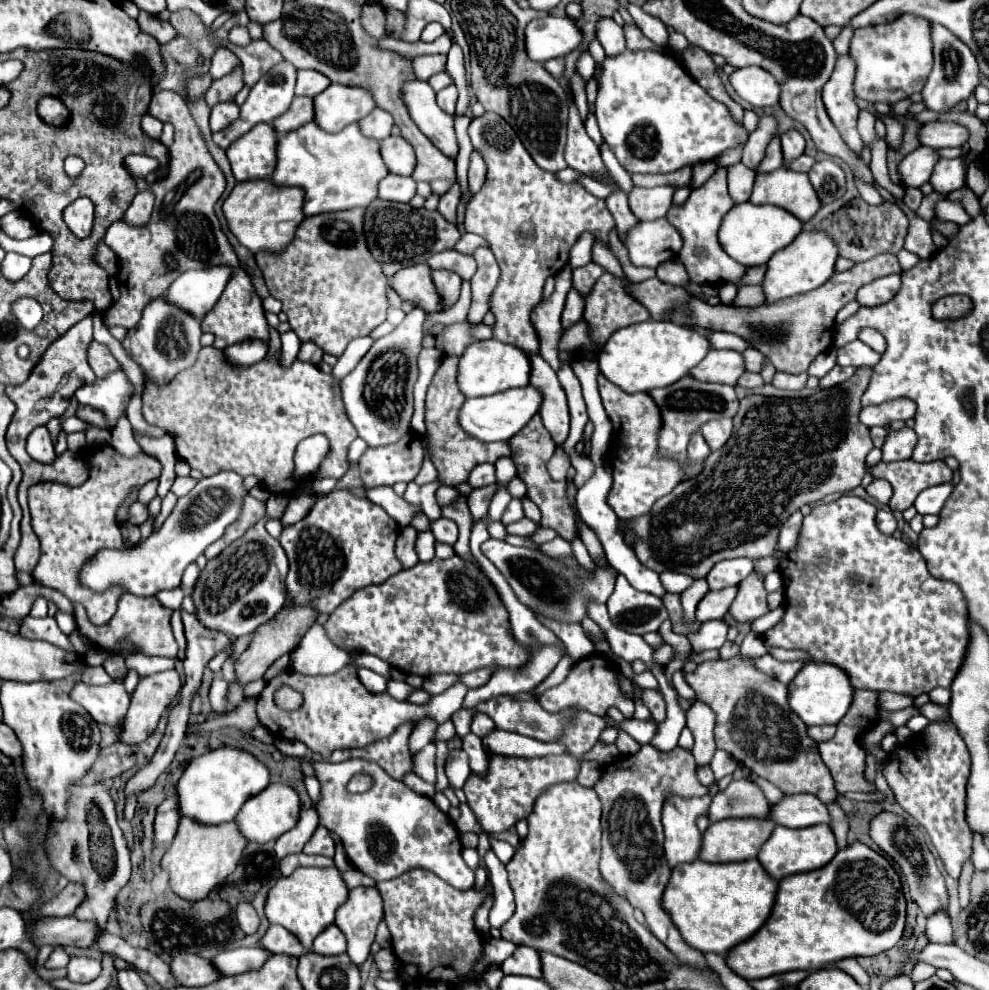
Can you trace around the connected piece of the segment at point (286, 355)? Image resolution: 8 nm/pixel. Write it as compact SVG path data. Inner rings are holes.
M287 331L281 335L281 363L283 363L283 367L289 367L295 361L299 347L301 347L301 341L293 331Z

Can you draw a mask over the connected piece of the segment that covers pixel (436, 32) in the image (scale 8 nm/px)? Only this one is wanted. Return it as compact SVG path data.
M429 23L429 25L423 29L423 33L421 33L421 41L435 41L435 39L441 37L441 35L443 35L441 23Z

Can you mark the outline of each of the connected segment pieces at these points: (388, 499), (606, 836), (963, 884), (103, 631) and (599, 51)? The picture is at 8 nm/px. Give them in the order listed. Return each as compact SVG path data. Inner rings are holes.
M383 486L371 489L367 491L367 498L379 507L383 507L399 523L399 527L411 525L411 519L421 511L417 505L404 503L404 499L398 497L392 487Z
M641 747L641 751L637 755L619 755L619 759L611 765L605 767L601 779L597 781L597 785L593 787L595 793L599 795L601 803L603 803L603 839L601 839L601 861L599 861L599 871L601 877L613 887L613 891L617 895L623 895L623 899L627 899L635 909L641 909L645 919L647 919L647 929L675 955L679 955L679 959L687 959L687 963L695 963L695 967L707 967L707 961L703 957L701 951L685 945L681 933L677 931L675 923L671 921L669 913L661 907L661 899L663 899L663 891L667 887L667 879L669 879L669 867L663 855L663 831L661 831L661 809L663 803L667 801L669 795L679 795L685 799L691 797L701 797L707 795L709 789L703 787L697 779L697 771L695 771L695 759L691 759L691 751L685 751L681 747L677 747L675 751L663 753L663 751L655 751L655 747Z
M965 861L963 873L959 877L959 903L961 903L961 907L969 905L969 879L971 879L971 875L973 875L973 863Z
M125 593L119 601L117 613L113 619L103 625L95 627L83 607L79 603L73 603L75 611L75 623L77 631L95 647L95 649L111 649L111 651L127 651L127 649L137 649L143 651L143 655L157 655L157 657L177 657L177 641L173 637L169 619L171 619L171 609L163 607L155 597L135 597L131 593Z
M597 39L589 45L589 53L591 53L591 57L595 59L595 73L593 73L593 79L599 83L599 67L601 67L601 63L603 63L603 57L605 57L605 51L603 51L603 47L597 43Z

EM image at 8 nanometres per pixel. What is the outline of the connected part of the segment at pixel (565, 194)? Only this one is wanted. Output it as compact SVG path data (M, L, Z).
M485 111L481 117L473 117L469 125L469 137L473 149L481 153L487 165L487 181L479 195L475 195L465 211L465 229L469 233L477 233L491 243L491 251L501 267L499 283L491 295L491 311L495 315L493 337L511 343L515 347L523 347L527 353L539 353L539 337L531 323L531 311L543 301L543 285L547 277L557 275L569 261L569 249L577 241L577 237L585 231L593 233L597 239L607 241L613 225L613 215L609 213L603 199L591 195L581 183L565 183L557 179L555 173L543 171L531 159L521 139L513 131L513 127L497 113Z

